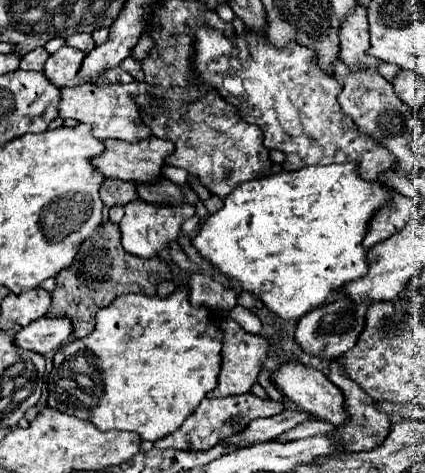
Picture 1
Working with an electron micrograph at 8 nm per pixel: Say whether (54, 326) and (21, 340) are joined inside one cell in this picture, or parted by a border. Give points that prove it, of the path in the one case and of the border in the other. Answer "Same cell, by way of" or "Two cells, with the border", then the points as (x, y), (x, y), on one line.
Same cell, by way of (21, 338)

